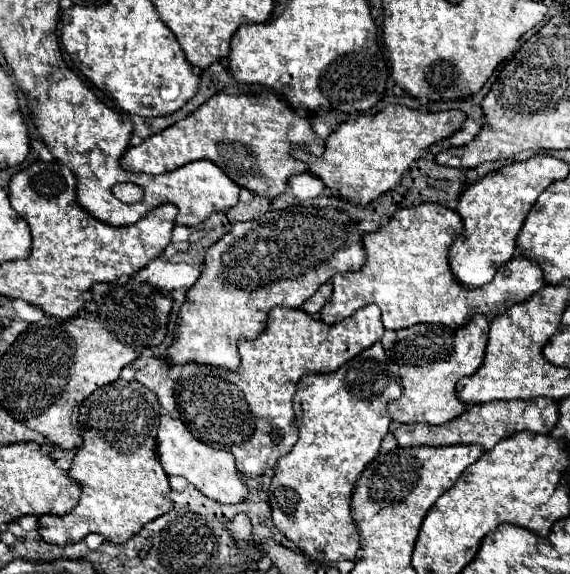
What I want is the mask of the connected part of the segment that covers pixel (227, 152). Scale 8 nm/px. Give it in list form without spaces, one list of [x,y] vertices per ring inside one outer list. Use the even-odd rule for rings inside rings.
[[[220,91],[182,121],[146,137],[136,147],[128,147],[120,159],[120,165],[126,171],[158,175],[174,171],[190,161],[208,159],[238,185],[272,199],[286,189],[288,177],[306,171],[304,163],[288,155],[294,147],[322,155],[324,139],[318,137],[312,131],[308,119],[298,117],[284,99],[280,101],[274,93],[246,95],[240,91]]]

